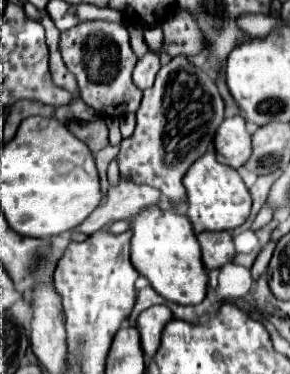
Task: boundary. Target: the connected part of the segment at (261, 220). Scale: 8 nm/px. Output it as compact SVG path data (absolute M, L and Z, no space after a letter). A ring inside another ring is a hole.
M263 207L259 213L257 213L257 217L255 217L255 221L251 223L251 231L259 231L261 227L265 227L269 221L271 221L271 217L273 217L273 211L269 209L269 207Z

